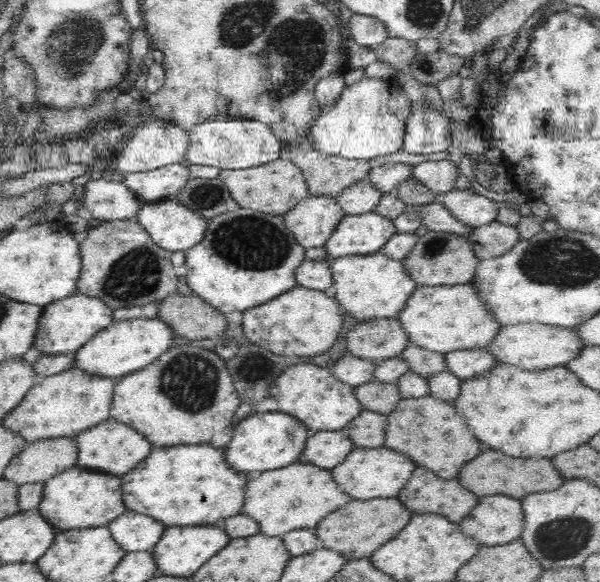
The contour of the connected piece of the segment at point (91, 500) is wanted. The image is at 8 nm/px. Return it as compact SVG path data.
M77 464L46 481L39 508L43 518L48 519L57 529L70 530L108 525L125 514L128 506L124 501L120 475L89 470Z

